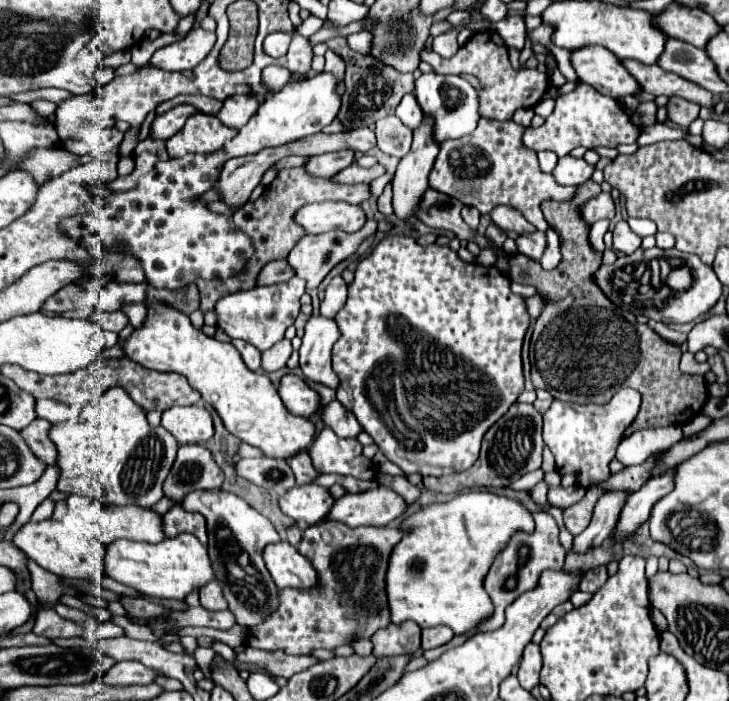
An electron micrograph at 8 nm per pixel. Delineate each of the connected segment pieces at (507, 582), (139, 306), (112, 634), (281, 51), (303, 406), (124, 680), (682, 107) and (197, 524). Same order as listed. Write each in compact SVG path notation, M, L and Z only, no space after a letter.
M536 511L532 513L534 517L534 523L536 523L536 529L534 533L524 533L524 531L516 531L510 541L506 543L506 547L494 557L486 577L484 577L484 589L488 591L490 599L492 599L492 605L494 605L494 613L484 619L480 625L476 625L476 629L470 629L468 633L462 633L462 635L454 635L452 641L448 641L446 645L442 647L436 647L432 651L426 651L424 657L428 661L434 661L438 659L442 653L450 651L452 647L458 647L462 645L466 639L470 639L472 635L476 633L482 633L482 631L494 631L494 629L500 629L504 625L504 609L514 603L522 593L530 591L530 589L536 589L538 581L540 581L540 575L542 571L546 569L552 569L552 571L562 571L564 567L564 559L566 559L566 549L560 545L558 541L558 525L556 521L544 513L544 511Z
M128 303L122 307L122 313L126 313L126 317L130 319L132 327L138 329L146 317L146 305L144 303Z
M110 621L100 623L98 631L96 631L96 639L116 639L120 635L124 635L124 629L114 625L114 623L110 623Z
M272 33L264 39L264 51L270 57L282 57L288 51L288 43L290 43L290 37L280 37L280 33Z
M292 373L284 375L280 379L278 393L280 393L284 405L288 407L288 411L292 411L294 415L300 415L300 417L308 417L308 415L316 413L320 407L318 393L312 391L298 375L292 375Z
M120 661L114 663L102 677L100 681L106 685L148 685L154 681L158 673L144 667L138 661Z
M670 97L668 105L666 105L666 111L668 111L668 119L672 123L676 123L682 129L688 129L688 125L698 117L700 107L696 103L692 103L692 101L688 101L688 99Z
M172 505L168 513L162 515L162 531L166 537L176 537L178 533L192 533L202 545L206 545L206 521L204 515L186 511L180 505Z

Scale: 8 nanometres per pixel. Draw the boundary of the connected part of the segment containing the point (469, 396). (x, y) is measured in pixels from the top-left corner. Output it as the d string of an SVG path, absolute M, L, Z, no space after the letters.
M386 235L368 257L364 257L354 273L354 281L348 285L348 301L336 315L336 325L340 329L340 339L334 343L332 349L332 369L340 379L336 389L336 399L356 415L362 429L374 439L380 451L396 463L406 475L420 473L420 475L450 475L452 471L470 469L470 465L478 459L480 443L484 433L494 425L508 407L516 401L516 397L524 391L524 377L522 377L522 343L526 331L530 327L530 315L526 309L526 299L510 291L510 279L498 267L484 267L480 263L466 263L454 253L448 245L426 245L422 247L410 235Z

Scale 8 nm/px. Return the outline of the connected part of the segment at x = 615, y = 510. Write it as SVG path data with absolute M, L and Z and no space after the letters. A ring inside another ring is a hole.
M610 491L604 497L600 497L600 501L594 507L590 525L578 537L574 537L572 543L574 553L586 553L590 547L600 547L604 539L612 535L626 495L628 491Z

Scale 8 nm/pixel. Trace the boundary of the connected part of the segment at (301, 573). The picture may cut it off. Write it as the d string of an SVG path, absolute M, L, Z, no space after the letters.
M286 541L268 545L268 549L264 549L264 561L278 589L312 589L318 585L318 575L312 563Z

